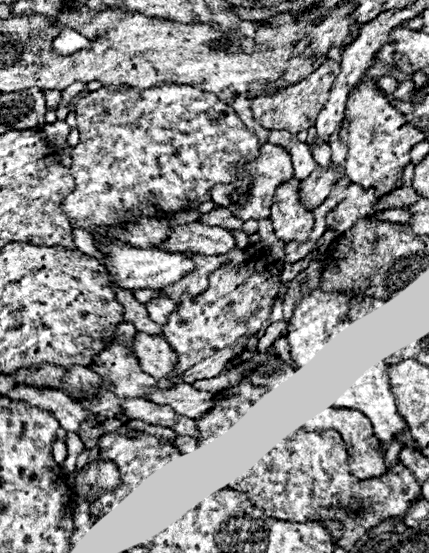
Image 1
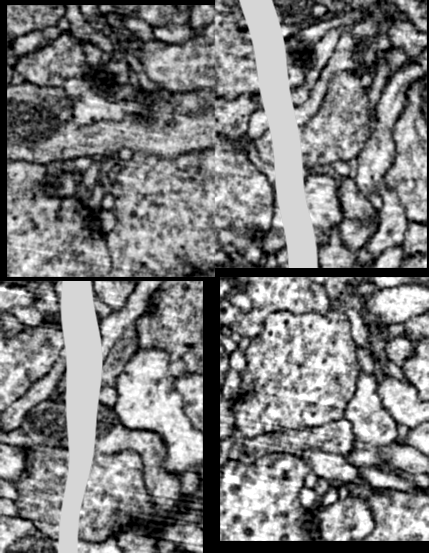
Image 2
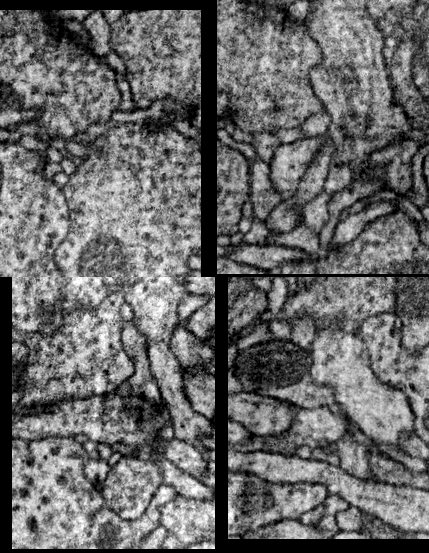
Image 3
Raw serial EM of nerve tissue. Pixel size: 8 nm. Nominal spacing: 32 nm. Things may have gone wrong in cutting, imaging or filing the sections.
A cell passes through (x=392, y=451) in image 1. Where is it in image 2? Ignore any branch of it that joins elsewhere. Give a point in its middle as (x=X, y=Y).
(x=191, y=481)

